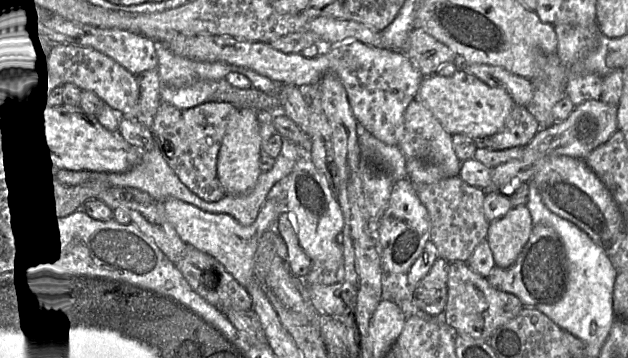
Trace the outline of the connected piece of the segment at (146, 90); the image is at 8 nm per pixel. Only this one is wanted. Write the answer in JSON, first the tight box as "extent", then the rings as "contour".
{"extent":[136,70,161,127],"contour":[[[148,70],[137,76],[140,87],[140,111],[136,119],[150,127],[161,102],[160,77],[158,70]]]}

